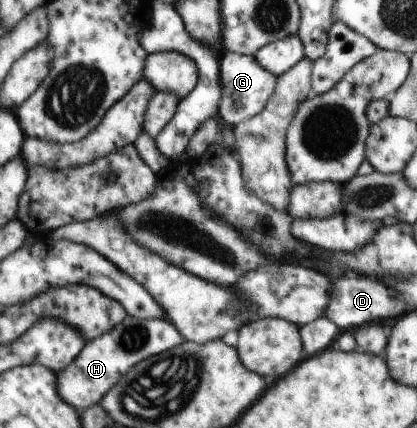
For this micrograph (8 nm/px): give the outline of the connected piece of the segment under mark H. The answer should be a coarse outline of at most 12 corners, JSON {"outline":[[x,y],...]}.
{"outline":[[126,318],[57,373],[83,412],[141,360],[182,344],[167,319]]}

